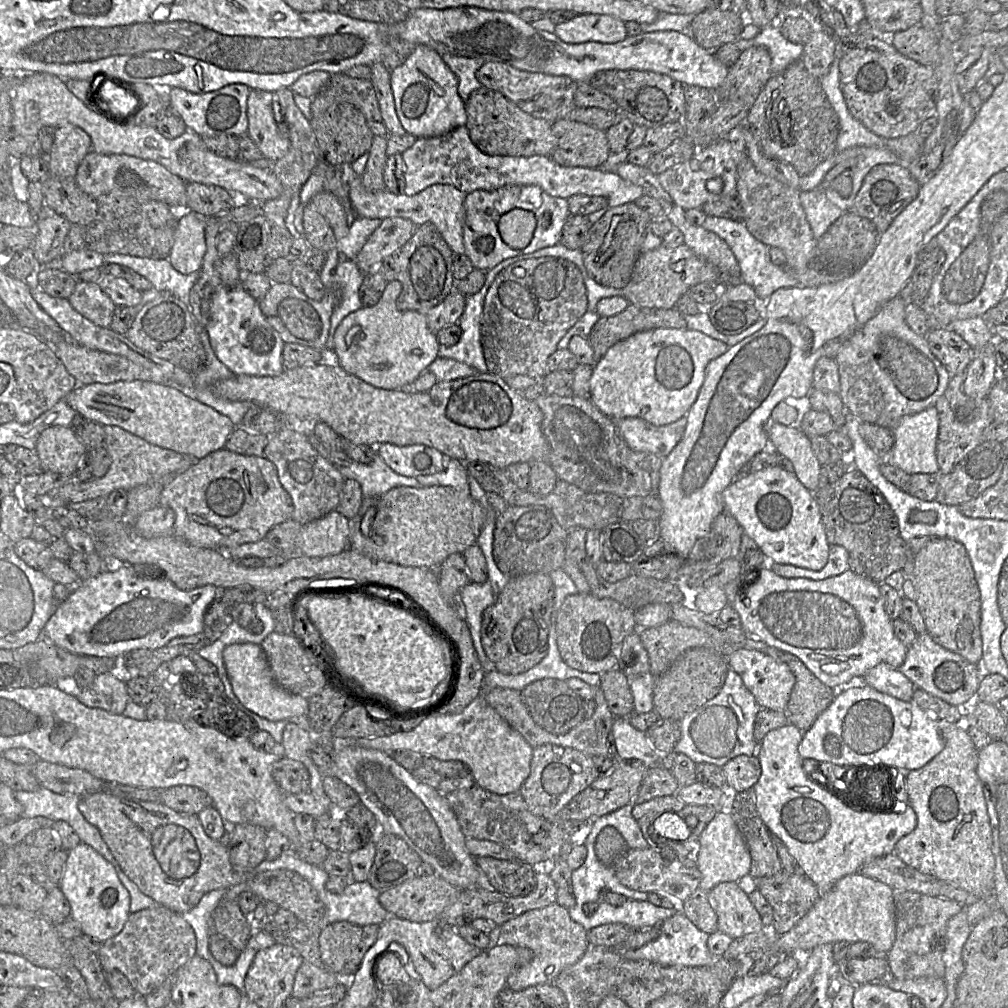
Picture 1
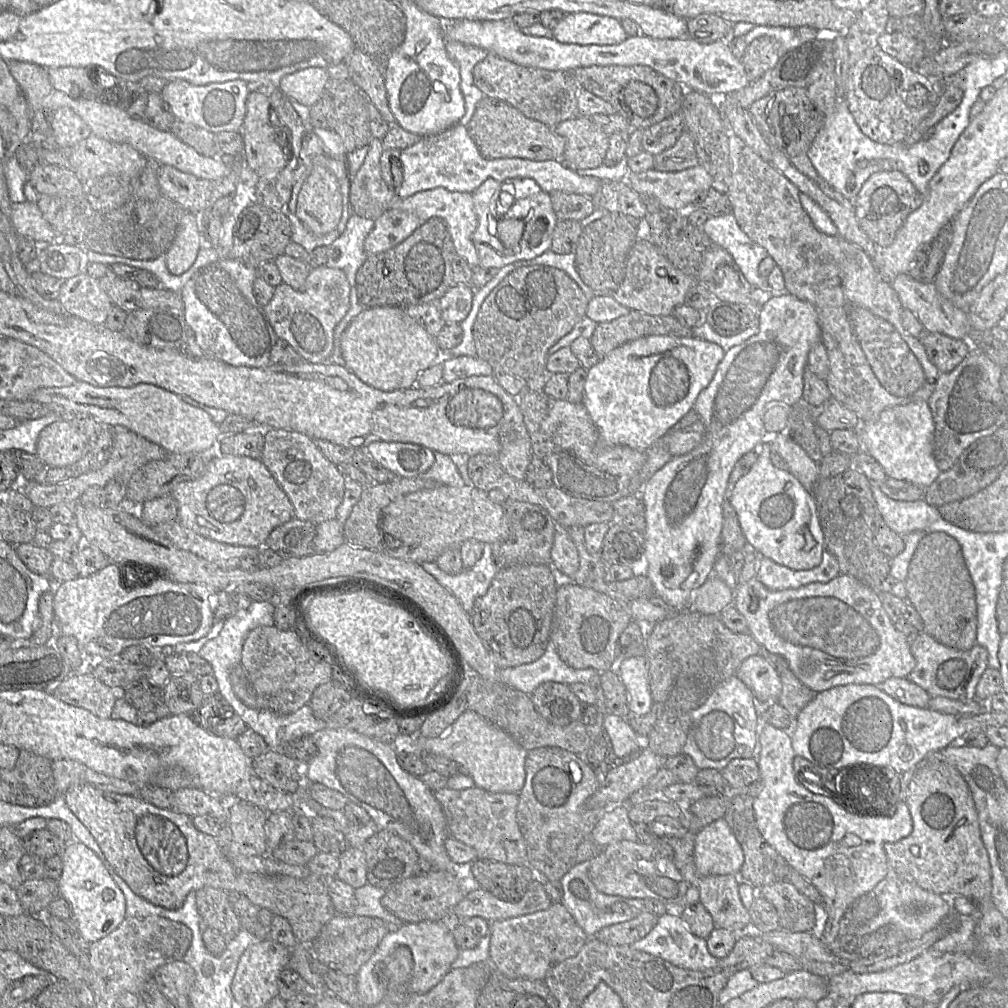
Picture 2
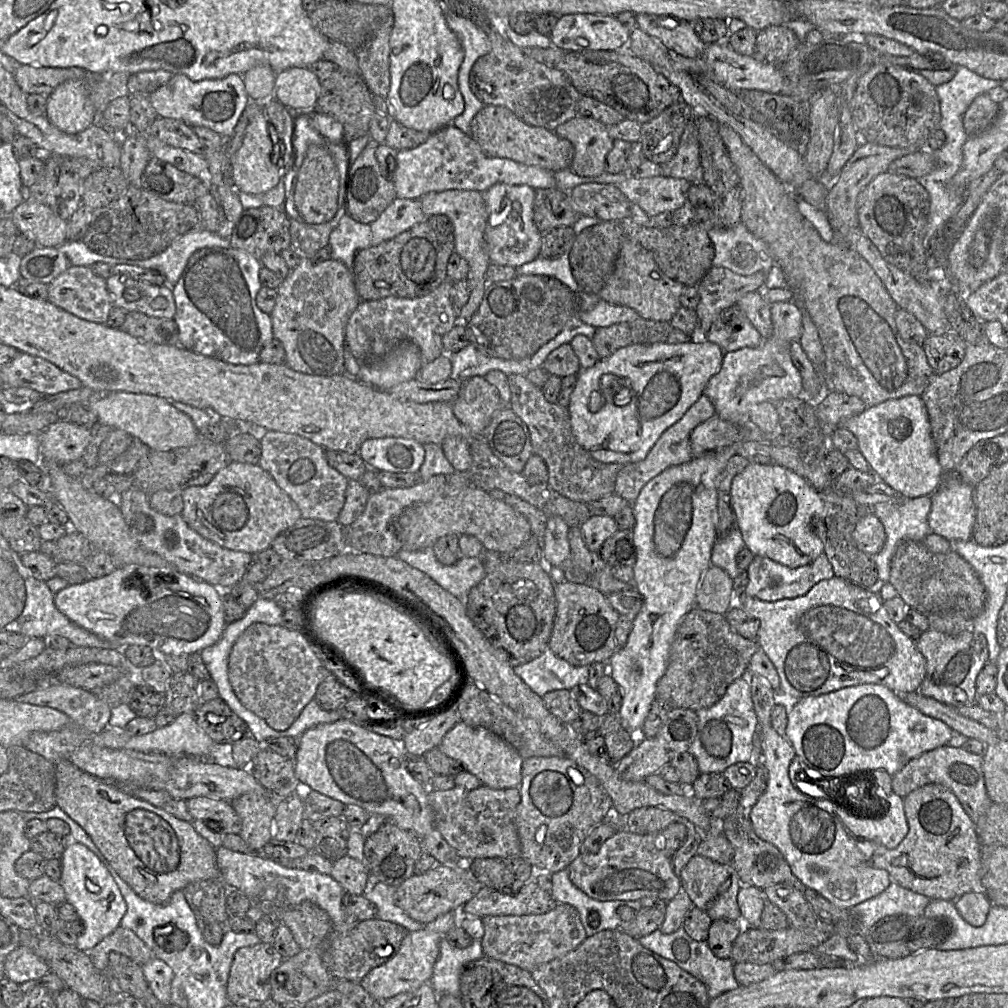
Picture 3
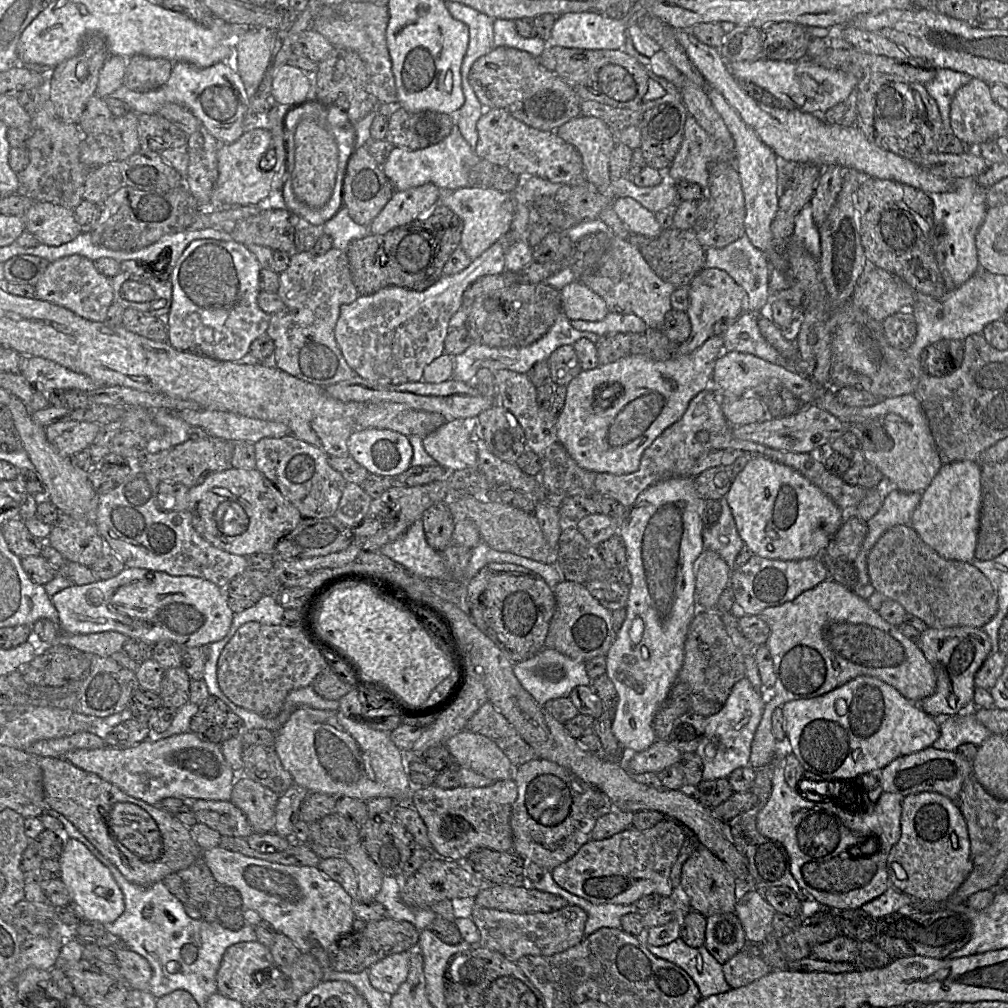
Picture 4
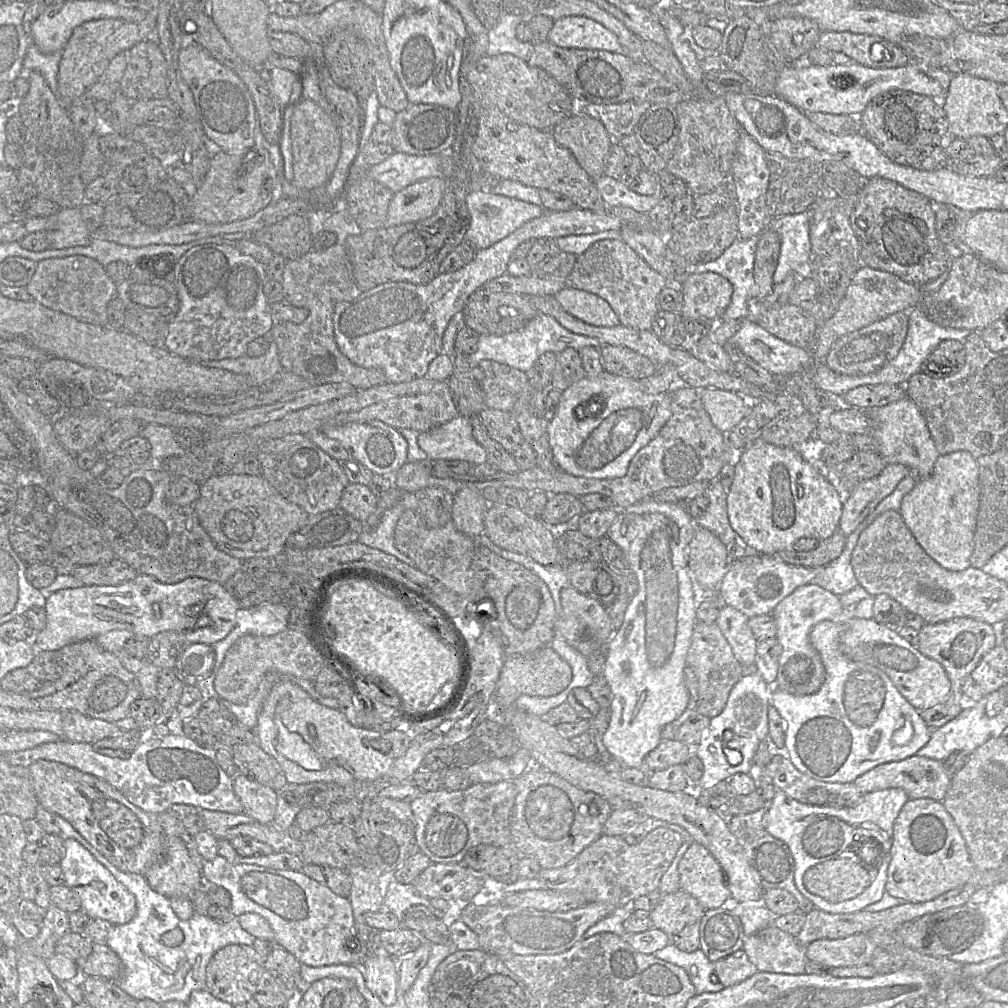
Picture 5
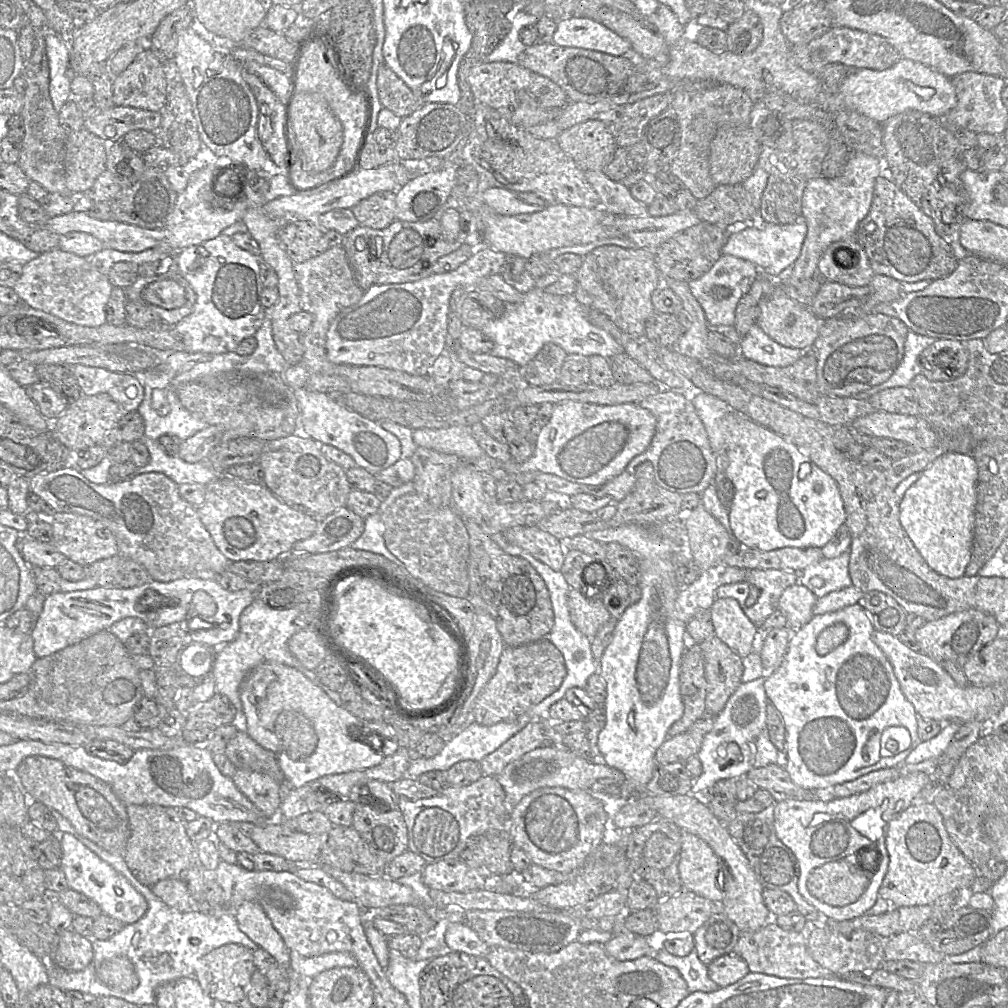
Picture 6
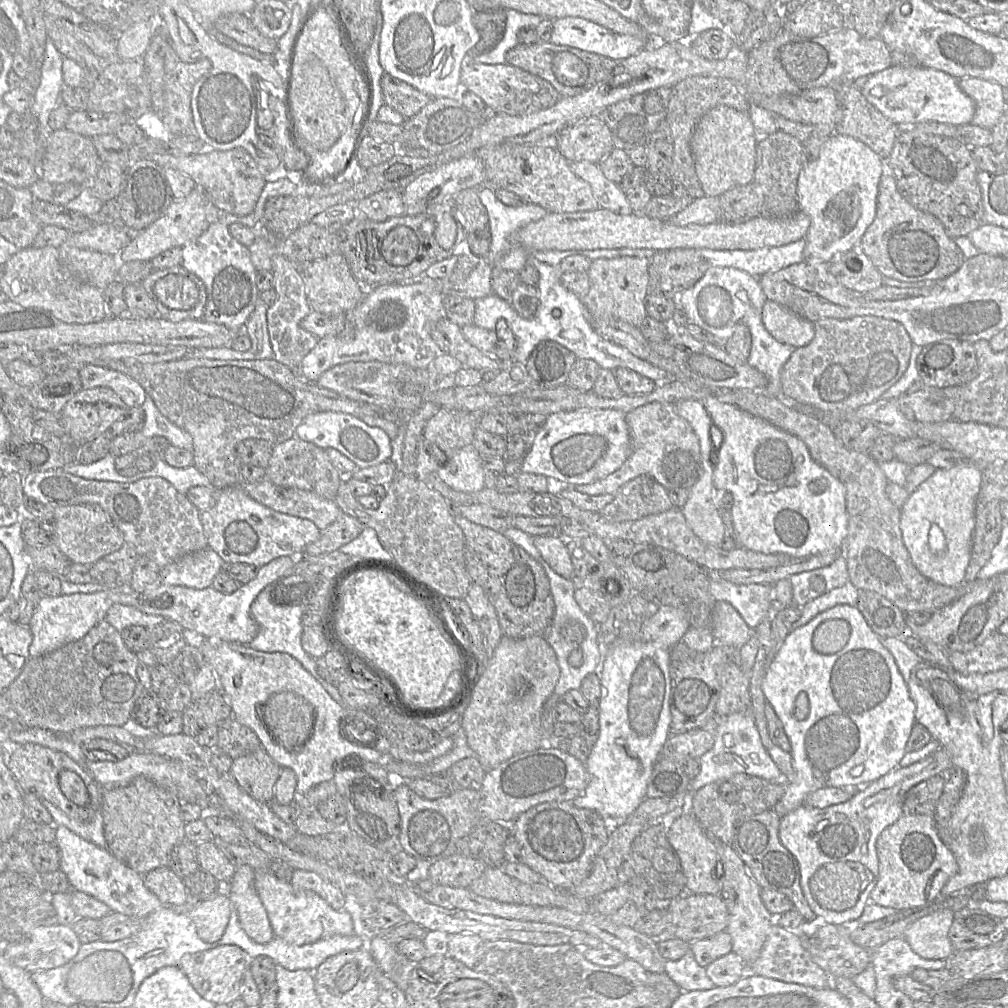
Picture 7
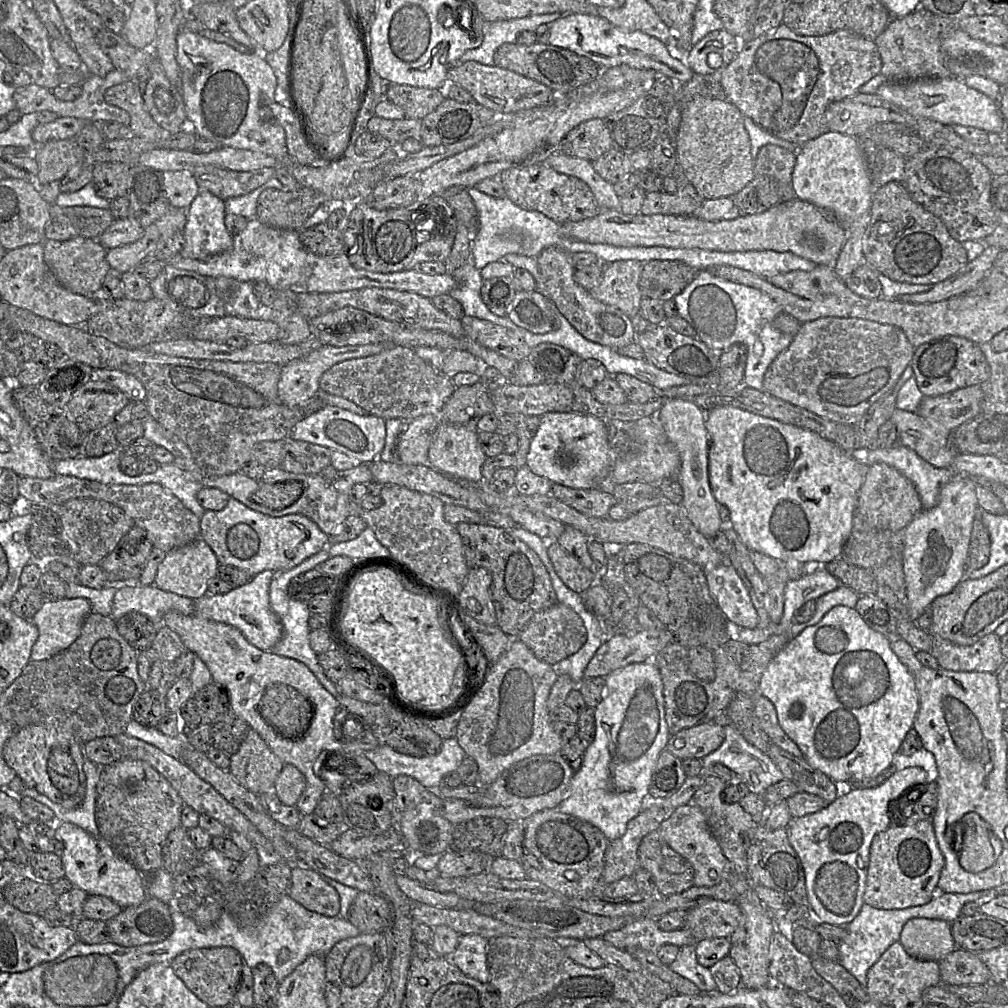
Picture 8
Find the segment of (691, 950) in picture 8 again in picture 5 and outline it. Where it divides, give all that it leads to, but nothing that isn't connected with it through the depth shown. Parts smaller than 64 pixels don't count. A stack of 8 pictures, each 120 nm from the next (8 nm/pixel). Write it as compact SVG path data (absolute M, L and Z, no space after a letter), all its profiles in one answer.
M669 943L663 949L653 953L653 955L685 969L694 985L696 994L719 992L725 988L722 983L711 981L714 963L706 957L700 948L694 952L687 953Z

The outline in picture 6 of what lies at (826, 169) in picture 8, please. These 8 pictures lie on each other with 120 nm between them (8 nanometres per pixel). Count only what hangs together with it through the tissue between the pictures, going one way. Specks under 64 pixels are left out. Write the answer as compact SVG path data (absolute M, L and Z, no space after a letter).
M852 152L839 177L826 179L821 176L807 184L802 197L802 216L806 221L807 235L800 256L792 265L793 277L804 280L818 276L818 263L828 246L856 236L859 223L871 209L875 182L883 169L883 159Z

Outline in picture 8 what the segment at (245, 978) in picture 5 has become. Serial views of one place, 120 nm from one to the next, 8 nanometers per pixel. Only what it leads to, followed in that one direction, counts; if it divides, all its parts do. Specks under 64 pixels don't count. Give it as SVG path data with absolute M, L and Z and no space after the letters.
M231 947L187 950L175 957L170 966L186 987L209 1007L225 1007L235 1001L238 980L242 981L245 960Z

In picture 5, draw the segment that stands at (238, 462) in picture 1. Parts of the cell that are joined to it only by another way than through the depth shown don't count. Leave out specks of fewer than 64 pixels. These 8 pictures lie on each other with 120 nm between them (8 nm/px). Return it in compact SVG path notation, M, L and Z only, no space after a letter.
M232 472L209 478L199 485L199 497L193 504L202 528L214 545L227 555L245 561L251 558L274 559L286 547L288 537L304 527L309 514L286 500L262 475Z

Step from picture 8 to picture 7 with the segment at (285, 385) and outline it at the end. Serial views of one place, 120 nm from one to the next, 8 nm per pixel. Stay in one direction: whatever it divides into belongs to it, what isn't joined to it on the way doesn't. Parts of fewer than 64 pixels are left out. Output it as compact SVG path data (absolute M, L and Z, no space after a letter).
M424 275L413 282L375 286L368 289L364 299L351 313L345 315L344 329L338 335L319 339L316 346L301 361L297 373L304 380L315 383L328 369L347 362L380 361L427 369L441 353L431 337L433 325L445 317L441 280L433 280Z

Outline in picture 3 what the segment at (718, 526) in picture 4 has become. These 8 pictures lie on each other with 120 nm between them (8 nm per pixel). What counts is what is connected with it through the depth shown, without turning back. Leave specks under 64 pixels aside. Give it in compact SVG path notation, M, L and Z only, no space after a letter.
M734 526L724 538L716 540L712 548L711 565L726 571L733 580L741 572L736 565L736 556L744 547L741 532Z

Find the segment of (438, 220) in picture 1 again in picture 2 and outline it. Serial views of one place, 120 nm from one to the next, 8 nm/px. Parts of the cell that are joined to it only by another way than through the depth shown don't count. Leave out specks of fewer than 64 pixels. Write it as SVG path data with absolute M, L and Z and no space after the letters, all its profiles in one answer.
M443 187L420 191L407 198L394 196L389 209L399 209L415 215L420 225L430 218L442 219L449 230L456 254L464 258L472 269L479 267L477 250L473 243L473 234L478 225L474 211L472 193L452 192Z

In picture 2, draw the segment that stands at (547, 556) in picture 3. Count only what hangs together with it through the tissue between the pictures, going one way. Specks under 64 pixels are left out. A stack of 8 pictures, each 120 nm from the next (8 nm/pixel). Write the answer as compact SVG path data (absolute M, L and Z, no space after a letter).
M557 524L551 548L551 565L572 578L579 568L578 551L568 529Z

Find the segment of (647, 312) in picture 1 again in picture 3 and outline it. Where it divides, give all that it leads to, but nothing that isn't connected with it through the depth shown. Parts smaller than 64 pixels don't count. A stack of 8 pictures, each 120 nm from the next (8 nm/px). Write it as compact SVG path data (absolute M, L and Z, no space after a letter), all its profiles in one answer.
M640 316L629 322L597 328L591 339L600 360L617 350L635 344L683 344L693 338L674 328L669 322L647 320Z

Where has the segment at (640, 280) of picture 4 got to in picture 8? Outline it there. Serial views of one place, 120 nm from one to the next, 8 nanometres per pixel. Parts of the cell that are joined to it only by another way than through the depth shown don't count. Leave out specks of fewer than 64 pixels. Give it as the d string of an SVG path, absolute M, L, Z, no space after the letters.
M622 260L604 265L599 284L590 291L598 301L613 306L629 318L640 312L640 277L644 263Z

